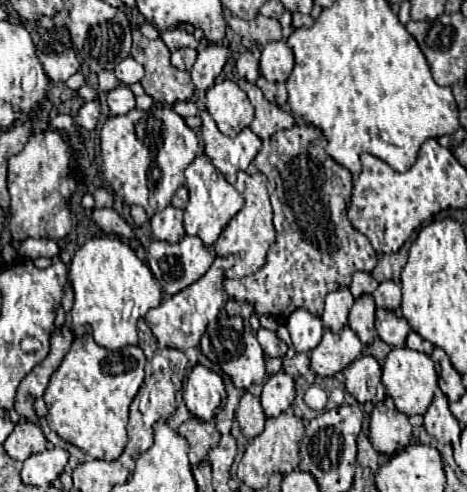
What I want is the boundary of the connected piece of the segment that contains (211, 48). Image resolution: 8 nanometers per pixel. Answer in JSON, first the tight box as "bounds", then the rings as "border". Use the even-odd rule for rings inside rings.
{"bounds":[190,43,230,91],"border":[[[208,43],[198,53],[198,59],[196,59],[194,67],[190,69],[190,77],[192,77],[192,83],[196,85],[196,89],[204,91],[204,89],[212,87],[214,79],[222,73],[222,67],[228,57],[230,57],[230,47],[226,47],[224,43]]]}

